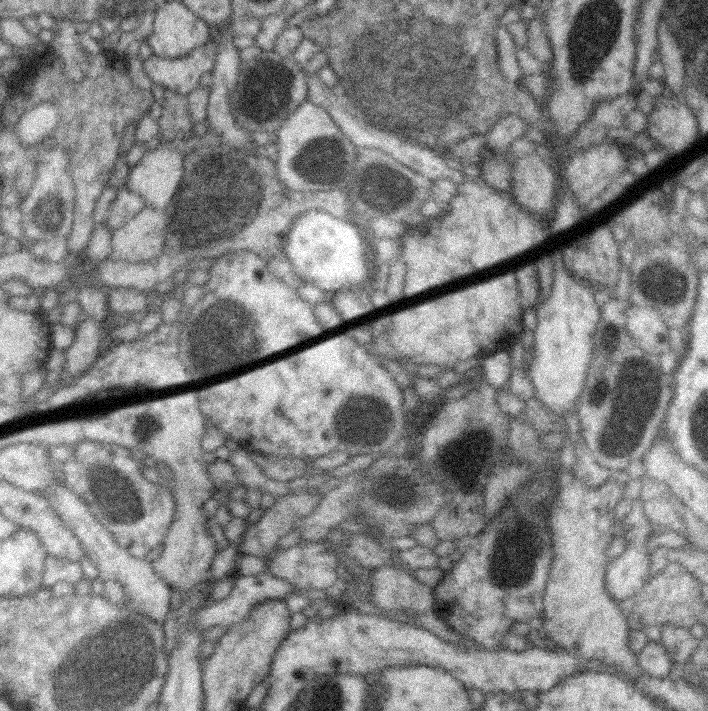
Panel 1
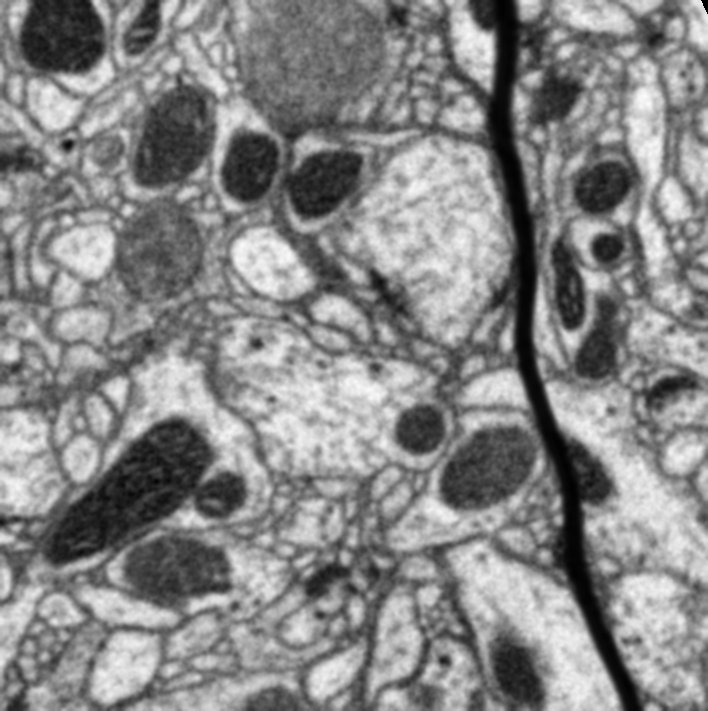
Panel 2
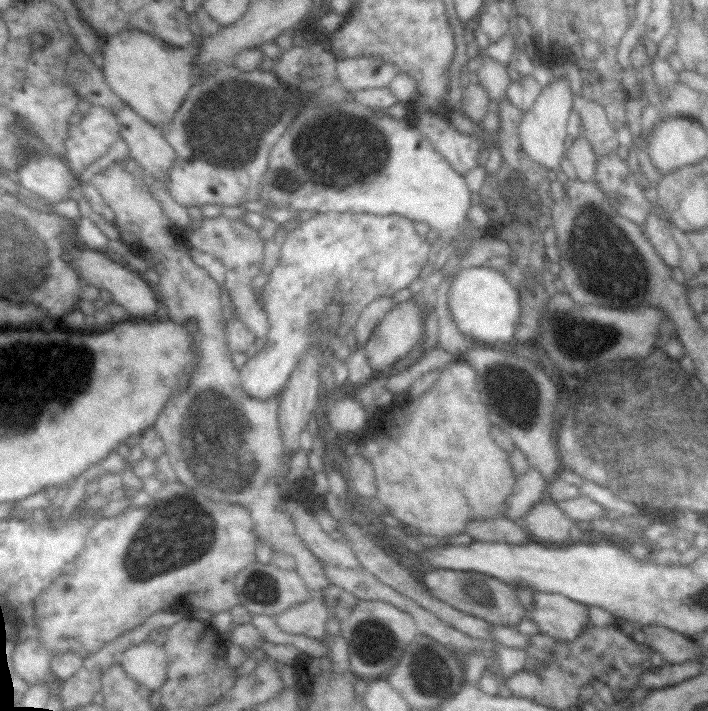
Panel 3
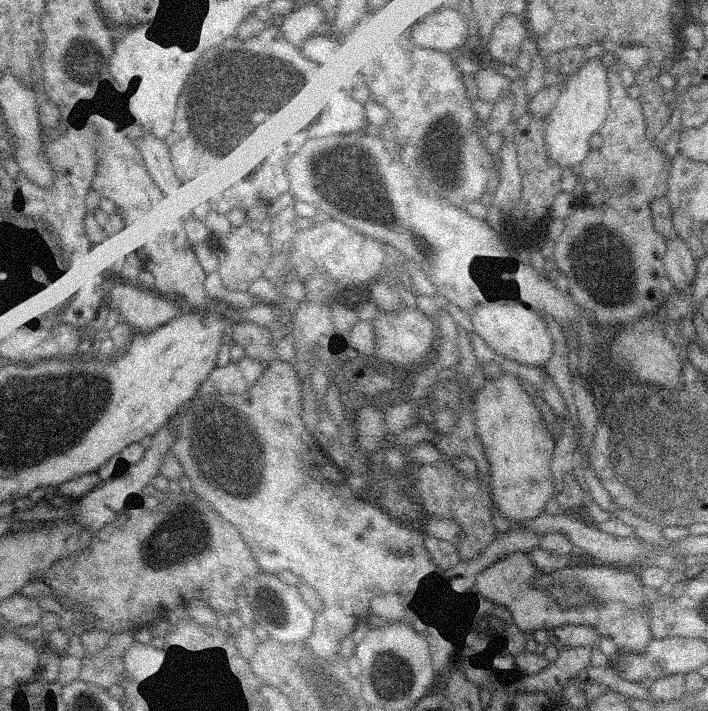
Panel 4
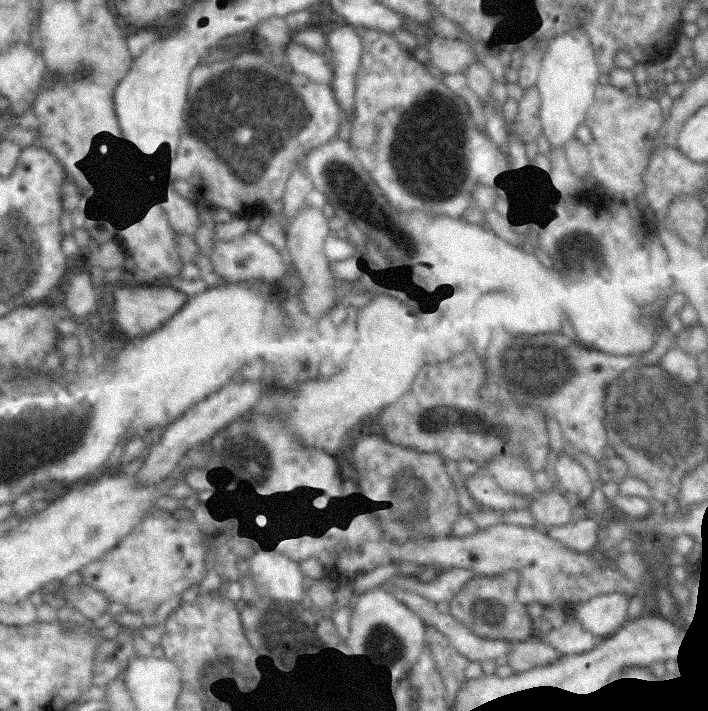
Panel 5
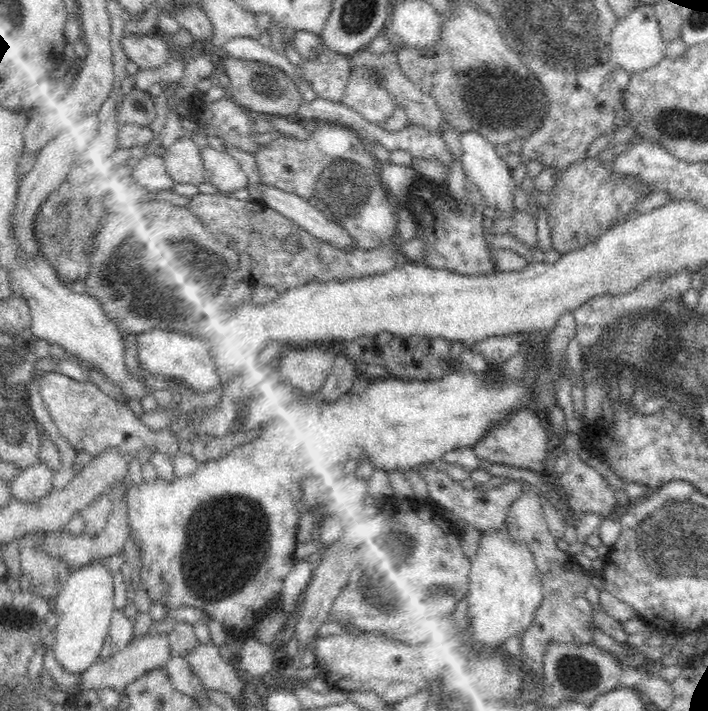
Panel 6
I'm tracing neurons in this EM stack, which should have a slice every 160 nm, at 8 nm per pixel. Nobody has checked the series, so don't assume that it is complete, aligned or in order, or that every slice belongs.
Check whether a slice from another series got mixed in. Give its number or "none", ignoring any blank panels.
none

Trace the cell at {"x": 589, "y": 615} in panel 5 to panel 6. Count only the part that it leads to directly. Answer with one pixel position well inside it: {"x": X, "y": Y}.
{"x": 149, "y": 51}

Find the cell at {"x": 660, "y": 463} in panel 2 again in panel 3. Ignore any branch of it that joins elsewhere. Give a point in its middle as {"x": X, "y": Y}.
{"x": 145, "y": 661}

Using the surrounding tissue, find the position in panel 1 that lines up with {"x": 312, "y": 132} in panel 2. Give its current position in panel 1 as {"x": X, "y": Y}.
{"x": 394, "y": 143}

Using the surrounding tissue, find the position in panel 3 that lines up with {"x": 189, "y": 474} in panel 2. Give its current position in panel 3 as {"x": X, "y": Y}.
{"x": 314, "y": 153}

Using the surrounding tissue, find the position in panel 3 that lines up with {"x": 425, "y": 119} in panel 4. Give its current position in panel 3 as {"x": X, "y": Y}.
{"x": 428, "y": 96}

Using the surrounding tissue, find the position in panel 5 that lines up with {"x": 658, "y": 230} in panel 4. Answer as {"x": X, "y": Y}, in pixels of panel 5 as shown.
{"x": 645, "y": 226}

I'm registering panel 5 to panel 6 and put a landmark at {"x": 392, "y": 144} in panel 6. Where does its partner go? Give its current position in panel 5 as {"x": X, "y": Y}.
{"x": 361, "y": 570}

